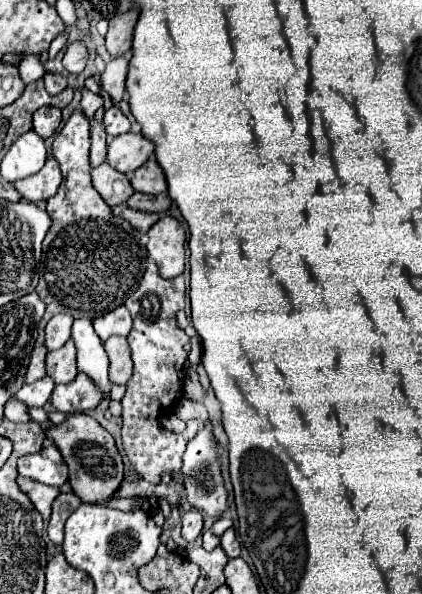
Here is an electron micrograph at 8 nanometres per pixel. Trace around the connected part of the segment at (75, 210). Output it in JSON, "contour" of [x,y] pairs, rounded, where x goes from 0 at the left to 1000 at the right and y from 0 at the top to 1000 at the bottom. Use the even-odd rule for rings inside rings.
{"contour":[[[178,185],[145,222],[130,226],[126,236],[126,266],[140,273],[145,290],[149,290],[149,306],[140,313],[140,323],[111,337],[111,360],[121,367],[121,384],[102,404],[102,458],[92,468],[92,478],[83,492],[92,502],[111,512],[107,532],[92,549],[92,569],[83,579],[83,589],[73,596],[73,609],[64,620],[59,643],[83,643],[107,633],[107,596],[111,586],[102,579],[102,552],[111,539],[130,529],[168,529],[173,522],[149,512],[182,512],[187,535],[211,535],[225,539],[277,515],[287,515],[301,505],[301,495],[315,495],[334,475],[334,465],[344,458],[344,424],[339,414],[329,411],[329,391],[306,380],[306,374],[277,367],[263,360],[263,350],[244,340],[235,323],[216,310],[216,279],[211,279],[211,202],[197,192],[197,185]]]}

